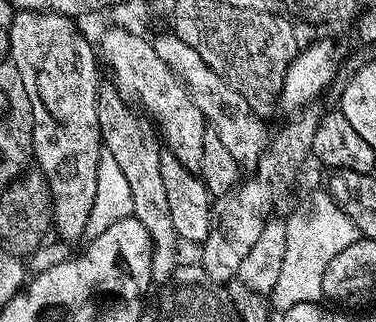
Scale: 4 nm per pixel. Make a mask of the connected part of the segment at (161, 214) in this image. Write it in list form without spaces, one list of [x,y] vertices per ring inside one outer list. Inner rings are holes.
[[[99,89],[98,111],[101,114],[102,145],[112,152],[113,159],[120,164],[120,170],[128,180],[132,191],[133,218],[140,220],[144,228],[148,228],[150,239],[154,245],[152,252],[152,268],[150,278],[153,281],[169,283],[173,276],[175,263],[179,261],[178,246],[180,239],[176,228],[172,228],[172,215],[168,209],[168,196],[164,189],[164,179],[160,176],[160,160],[163,151],[155,131],[142,130],[138,122],[133,122],[135,111],[124,101],[117,89]],[[155,138],[155,139],[154,139]],[[159,146],[159,150],[158,150]]]

